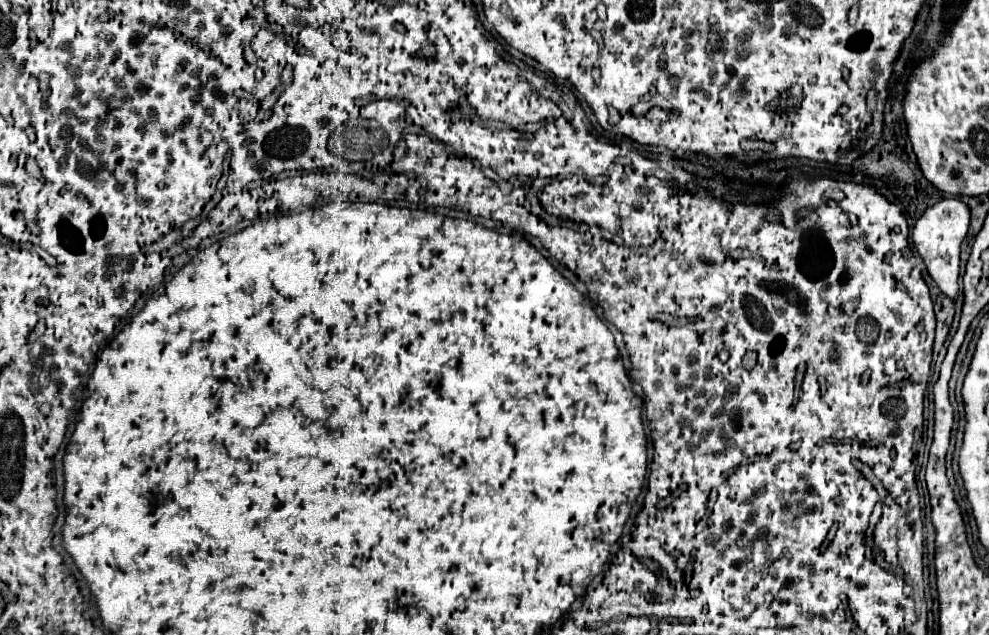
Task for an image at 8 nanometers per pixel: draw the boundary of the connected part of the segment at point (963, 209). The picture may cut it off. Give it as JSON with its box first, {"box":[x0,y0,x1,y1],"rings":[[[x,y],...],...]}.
{"box":[912,199,970,299],"rings":[[[942,199],[936,205],[928,207],[918,221],[914,223],[912,229],[912,243],[914,249],[918,251],[920,259],[926,265],[928,275],[934,279],[938,289],[948,297],[956,299],[958,297],[958,273],[960,273],[960,245],[962,239],[968,233],[968,223],[970,223],[970,211],[960,199]]]}

